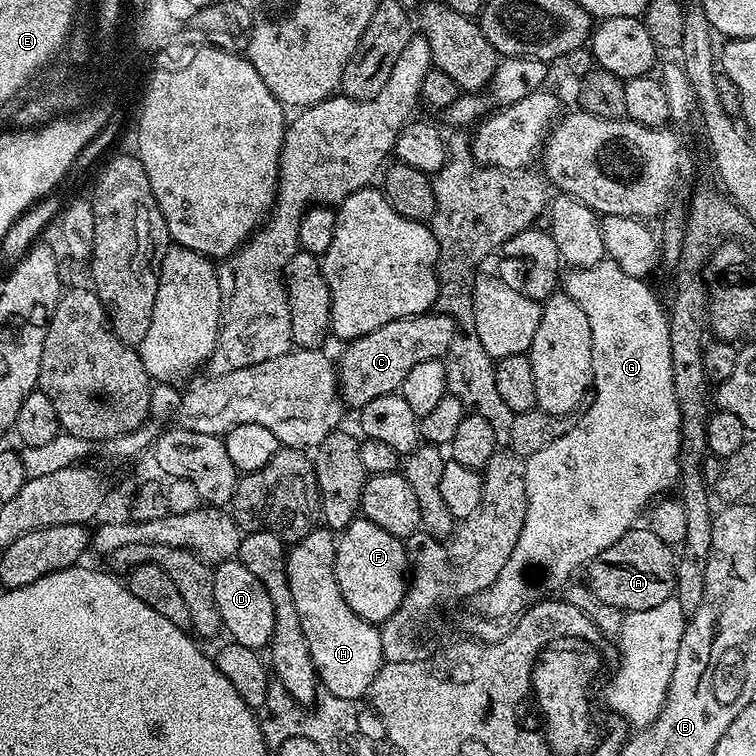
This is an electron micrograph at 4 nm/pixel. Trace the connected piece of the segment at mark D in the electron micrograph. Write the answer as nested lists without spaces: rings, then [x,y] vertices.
[[[238,558],[224,560],[212,569],[214,578],[214,606],[218,606],[220,623],[225,633],[229,632],[235,643],[264,650],[271,645],[274,634],[274,604],[270,602],[270,594],[266,594],[266,586],[242,566]]]

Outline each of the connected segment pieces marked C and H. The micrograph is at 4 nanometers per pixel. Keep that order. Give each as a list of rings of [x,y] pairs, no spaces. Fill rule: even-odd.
[[[429,310],[423,316],[407,316],[386,322],[386,326],[378,326],[378,330],[345,343],[340,360],[338,356],[341,401],[349,409],[359,410],[366,402],[382,394],[396,392],[406,374],[410,374],[410,370],[418,366],[418,362],[444,358],[457,333],[456,321],[449,315]]]
[[[327,527],[313,528],[310,534],[295,541],[287,549],[286,574],[290,582],[290,594],[294,598],[294,606],[298,609],[298,622],[302,622],[302,634],[306,634],[306,646],[316,667],[317,681],[327,695],[334,696],[341,702],[347,702],[347,700],[360,700],[371,693],[374,678],[386,661],[382,650],[380,628],[354,614],[354,610],[346,606],[346,598],[342,598],[342,590],[338,590],[336,541],[337,537]]]

